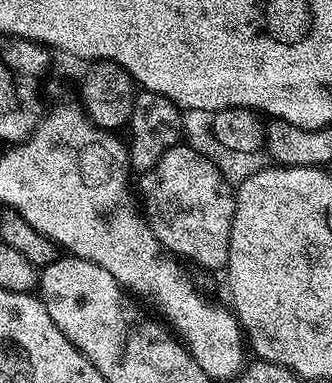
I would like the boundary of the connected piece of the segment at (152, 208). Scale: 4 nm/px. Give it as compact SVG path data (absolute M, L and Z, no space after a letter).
M184 146L171 147L155 167L143 172L140 191L138 187L142 211L165 252L181 260L189 259L208 271L216 271L219 267L221 270L228 265L236 197L207 154L200 152L199 155L194 148Z

